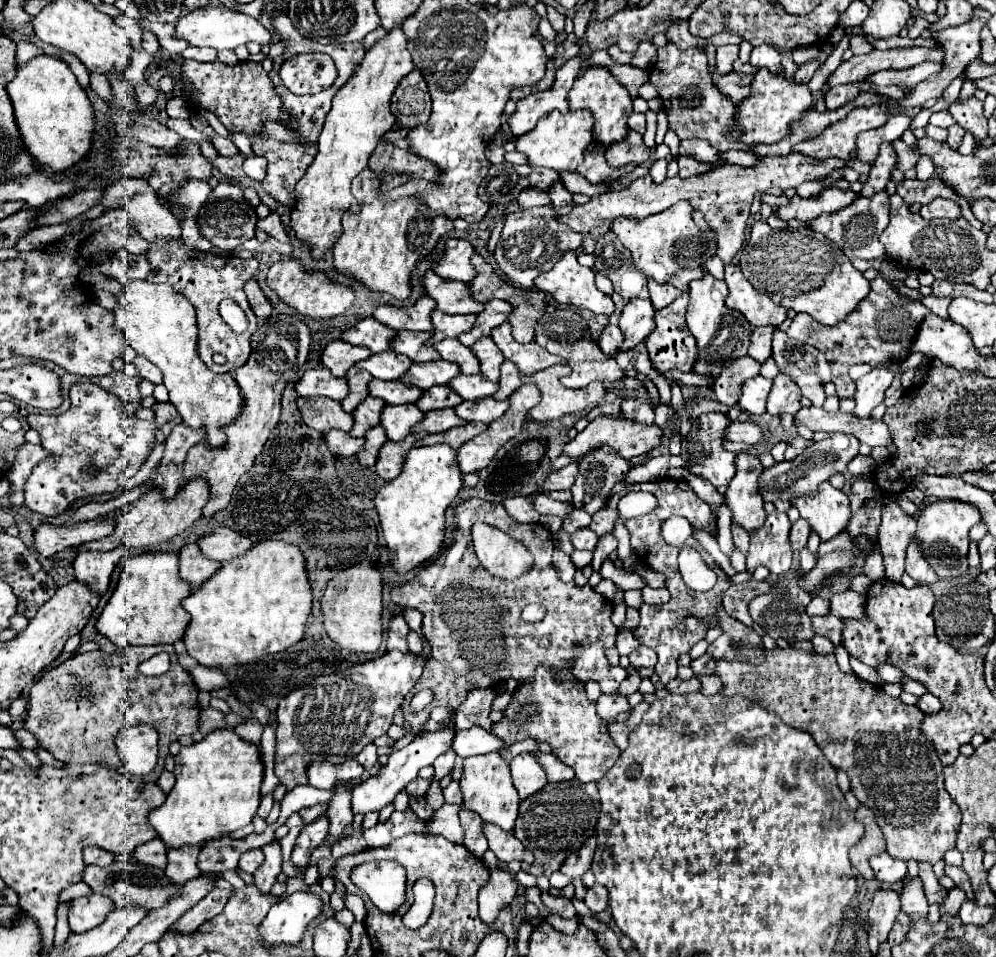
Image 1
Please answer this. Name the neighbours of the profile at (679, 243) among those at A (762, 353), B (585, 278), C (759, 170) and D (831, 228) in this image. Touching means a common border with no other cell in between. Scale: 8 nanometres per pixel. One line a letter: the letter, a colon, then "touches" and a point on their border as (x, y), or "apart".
A: apart
B: apart
C: touches (653, 214)
D: apart

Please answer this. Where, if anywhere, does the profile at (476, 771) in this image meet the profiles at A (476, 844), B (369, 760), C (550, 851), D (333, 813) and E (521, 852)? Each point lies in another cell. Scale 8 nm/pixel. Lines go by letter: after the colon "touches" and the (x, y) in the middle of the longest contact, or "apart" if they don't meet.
A: touches (474, 812)
B: apart
C: touches (517, 815)
D: apart
E: touches (498, 825)

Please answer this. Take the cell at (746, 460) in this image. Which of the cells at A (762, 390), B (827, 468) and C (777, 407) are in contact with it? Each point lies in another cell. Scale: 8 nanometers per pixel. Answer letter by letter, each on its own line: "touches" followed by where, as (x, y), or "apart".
A: apart
B: touches (757, 487)
C: apart

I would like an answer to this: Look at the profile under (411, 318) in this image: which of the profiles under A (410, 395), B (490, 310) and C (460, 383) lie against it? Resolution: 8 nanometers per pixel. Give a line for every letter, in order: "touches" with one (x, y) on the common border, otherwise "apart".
A: apart
B: apart
C: apart

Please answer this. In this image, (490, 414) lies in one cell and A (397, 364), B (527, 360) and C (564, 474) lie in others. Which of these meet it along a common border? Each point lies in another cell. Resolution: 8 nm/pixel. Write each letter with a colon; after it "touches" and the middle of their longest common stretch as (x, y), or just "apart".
A: apart
B: apart
C: apart

